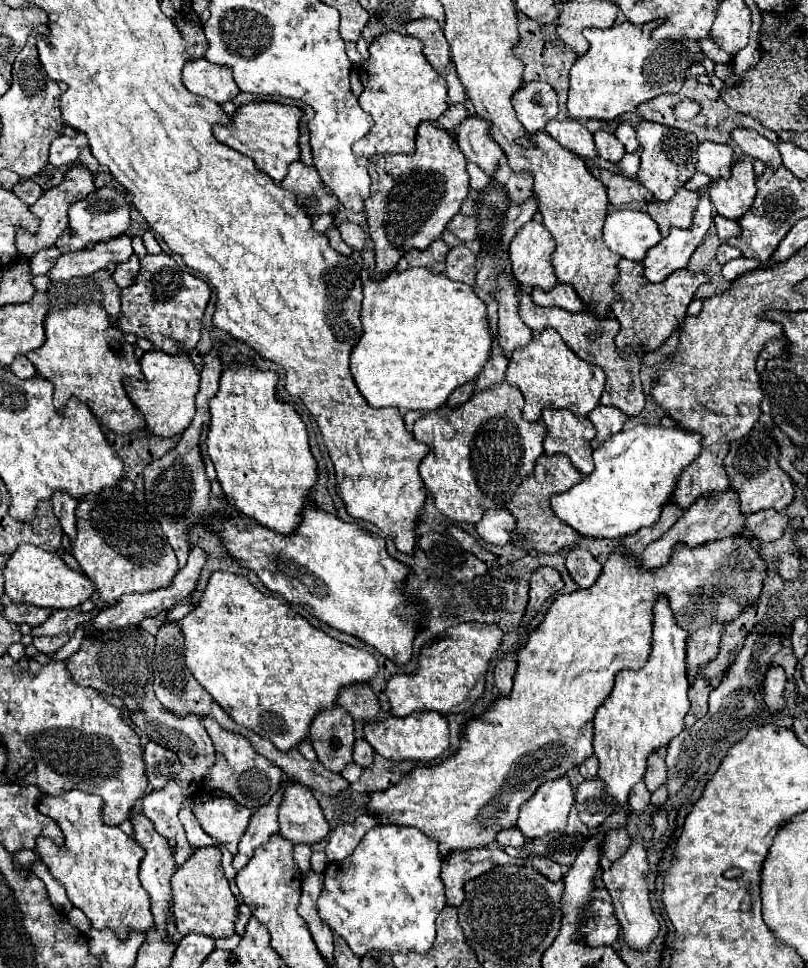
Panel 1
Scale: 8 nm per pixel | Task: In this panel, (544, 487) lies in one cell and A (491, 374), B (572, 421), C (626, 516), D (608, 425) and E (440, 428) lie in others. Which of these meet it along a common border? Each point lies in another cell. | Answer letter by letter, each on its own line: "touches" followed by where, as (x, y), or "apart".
A: apart
B: touches (568, 459)
C: touches (557, 515)
D: apart
E: touches (523, 479)

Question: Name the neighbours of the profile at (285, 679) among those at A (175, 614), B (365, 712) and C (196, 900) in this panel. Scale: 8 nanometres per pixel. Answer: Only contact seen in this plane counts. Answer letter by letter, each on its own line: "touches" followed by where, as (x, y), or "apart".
A: touches (187, 613)
B: touches (349, 686)
C: apart

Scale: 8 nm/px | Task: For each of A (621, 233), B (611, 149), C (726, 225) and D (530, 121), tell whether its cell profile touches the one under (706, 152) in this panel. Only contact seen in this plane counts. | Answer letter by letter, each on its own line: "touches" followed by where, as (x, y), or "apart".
A: apart
B: apart
C: apart
D: apart

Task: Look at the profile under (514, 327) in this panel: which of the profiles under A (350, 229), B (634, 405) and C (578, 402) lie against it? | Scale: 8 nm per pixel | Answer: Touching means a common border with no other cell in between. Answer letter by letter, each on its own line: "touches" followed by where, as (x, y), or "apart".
A: apart
B: touches (518, 312)
C: touches (523, 347)

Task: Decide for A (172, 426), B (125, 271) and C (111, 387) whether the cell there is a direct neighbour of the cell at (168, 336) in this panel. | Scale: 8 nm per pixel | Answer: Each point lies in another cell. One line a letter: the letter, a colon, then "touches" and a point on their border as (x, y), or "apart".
A: touches (173, 352)
B: touches (135, 277)
C: touches (118, 328)

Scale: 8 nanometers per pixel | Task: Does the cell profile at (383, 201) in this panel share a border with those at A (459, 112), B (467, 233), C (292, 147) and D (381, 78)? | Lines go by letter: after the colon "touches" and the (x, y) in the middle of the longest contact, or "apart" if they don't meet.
A: touches (440, 127)
B: touches (450, 220)
C: apart
D: touches (408, 152)

